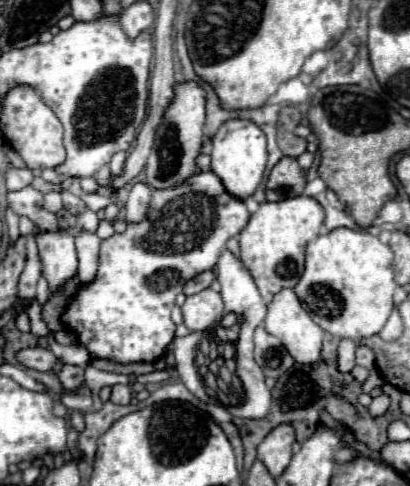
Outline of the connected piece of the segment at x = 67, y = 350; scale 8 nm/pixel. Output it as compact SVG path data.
M49 331L46 335L49 342L49 348L58 357L58 361L62 365L70 363L70 365L78 365L82 369L86 369L86 365L90 365L90 355L84 347L72 343L72 345L61 345L54 338L54 332Z

